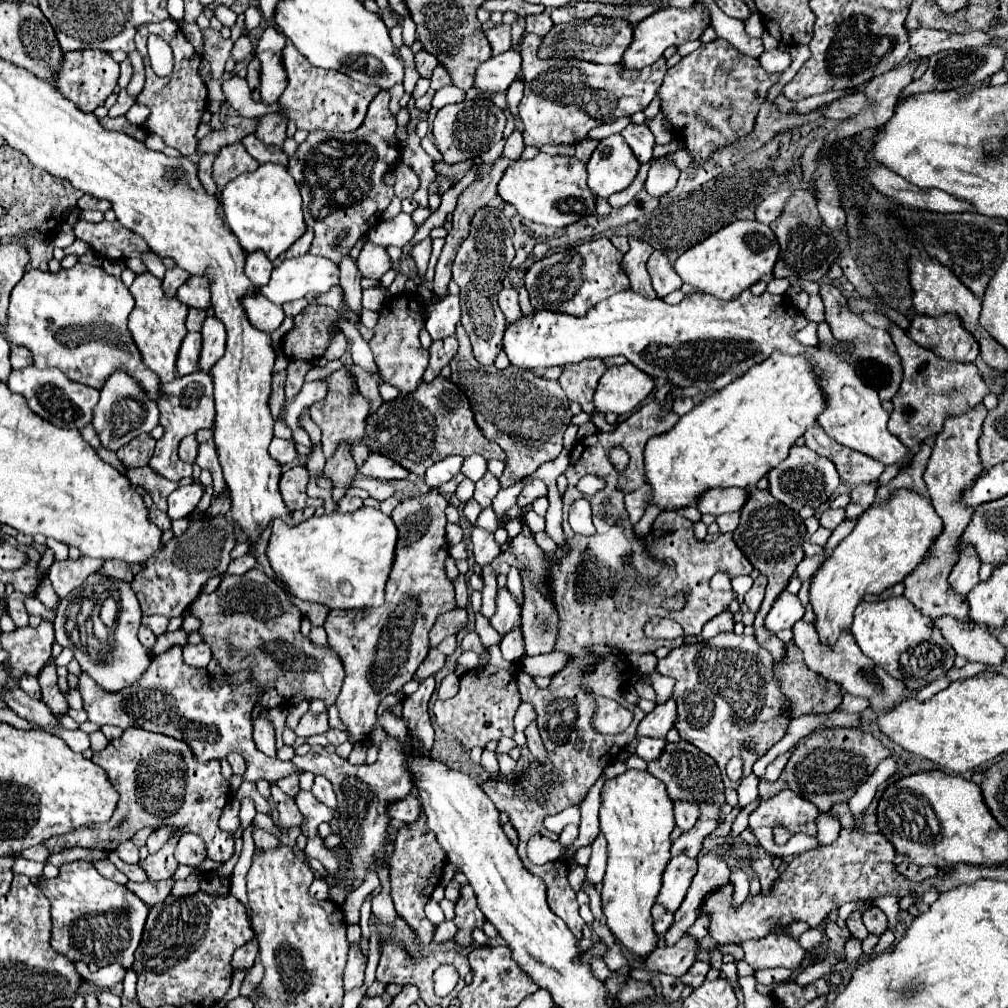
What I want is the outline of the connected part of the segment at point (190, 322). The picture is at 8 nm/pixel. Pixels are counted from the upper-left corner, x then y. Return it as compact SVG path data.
M188 309L188 317L186 317L186 329L188 329L188 331L200 331L204 317L206 317L206 311Z

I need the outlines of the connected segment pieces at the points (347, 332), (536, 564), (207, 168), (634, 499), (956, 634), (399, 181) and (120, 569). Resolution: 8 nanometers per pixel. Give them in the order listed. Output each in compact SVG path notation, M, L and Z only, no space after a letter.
M339 319L338 327L347 339L350 340L353 363L364 367L364 369L371 373L376 372L378 368L374 361L373 354L369 348L368 342L362 338L357 330L357 325L348 324L345 319Z
M522 517L522 531L510 541L508 549L502 551L492 563L496 575L500 573L500 569L508 569L510 565L514 565L518 569L524 569L524 567L530 569L532 581L538 585L538 589L544 595L548 595L546 587L542 587L544 585L544 577L546 577L546 559L542 557L542 551L540 551L540 547L534 541L534 533L526 525L524 517Z
M206 153L200 157L198 161L198 179L202 183L202 187L208 191L208 193L216 193L216 185L214 185L214 179L212 179L212 161L214 161L214 153Z
M642 485L640 489L628 493L624 497L626 501L626 509L630 513L630 521L632 523L638 523L640 517L644 515L644 509L646 509L646 495L650 495L650 485Z
M948 615L938 617L932 623L942 629L944 639L954 647L954 651L968 661L1000 665L1006 657L1006 647L1002 647L1002 643L982 625L966 623Z
M398 165L396 167L396 185L394 185L396 197L408 199L418 191L418 187L420 187L418 175L408 165Z
M106 561L100 569L98 569L100 575L106 575L106 577L112 577L112 579L122 579L126 583L132 583L134 579L134 573L130 569L128 563L122 563L122 561Z

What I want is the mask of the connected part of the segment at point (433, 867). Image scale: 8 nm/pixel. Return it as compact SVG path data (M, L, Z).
M422 815L416 823L410 823L406 829L398 831L394 841L394 855L390 859L390 885L392 885L392 901L396 905L398 915L412 927L418 945L430 945L434 925L424 915L424 905L428 903L434 887L440 881L442 867L446 861L446 853L438 845L434 833L430 833L426 825L426 817Z

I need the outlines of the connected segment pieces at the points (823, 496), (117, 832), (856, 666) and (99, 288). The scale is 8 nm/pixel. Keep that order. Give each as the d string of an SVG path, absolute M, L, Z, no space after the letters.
M792 447L790 455L768 473L768 481L770 481L770 493L784 505L788 505L794 511L800 511L802 507L810 505L810 507L818 507L822 505L838 487L840 477L838 471L834 467L834 463L830 463L830 459L820 457L818 453L814 453L812 449L804 447Z
M140 727L126 729L120 739L110 741L104 751L94 753L92 761L108 771L108 777L110 777L112 785L120 793L118 807L116 807L110 823L82 827L80 831L72 831L72 833L48 839L44 843L44 847L50 853L60 853L60 851L70 849L70 847L88 847L88 849L112 851L118 843L128 841L142 827L158 829L162 825L178 825L178 827L184 827L182 833L190 831L190 833L200 835L207 845L207 857L211 860L224 862L234 855L232 833L226 833L218 827L218 817L220 817L224 805L228 803L228 793L230 793L230 785L220 773L220 761L210 761L206 765L200 765L192 759L190 747L184 741L178 741L178 739L172 739L172 737L166 737L166 735L158 735L158 733L150 733L150 731L144 731Z
M800 619L794 625L794 645L804 653L806 665L816 671L818 675L824 675L830 681L836 681L844 691L848 691L850 695L856 697L864 697L870 703L870 709L874 713L886 713L890 709L894 709L898 703L904 701L904 693L906 693L906 685L900 679L890 677L882 667L878 667L870 657L862 655L862 649L854 643L854 637L846 631L840 635L840 639L836 641L834 647L826 647L820 645L816 629L806 623L804 619Z
M74 265L72 269L62 269L58 273L50 271L38 271L32 269L24 273L20 283L12 289L10 295L10 307L8 307L8 327L6 327L6 339L12 345L24 345L32 351L34 365L38 369L56 367L60 369L68 379L90 385L94 389L102 389L104 381L120 367L124 371L130 371L134 379L142 385L142 389L152 397L158 399L158 375L144 367L140 353L130 337L128 331L128 315L134 309L134 297L130 295L128 287L118 279L108 275L100 267L92 265Z

